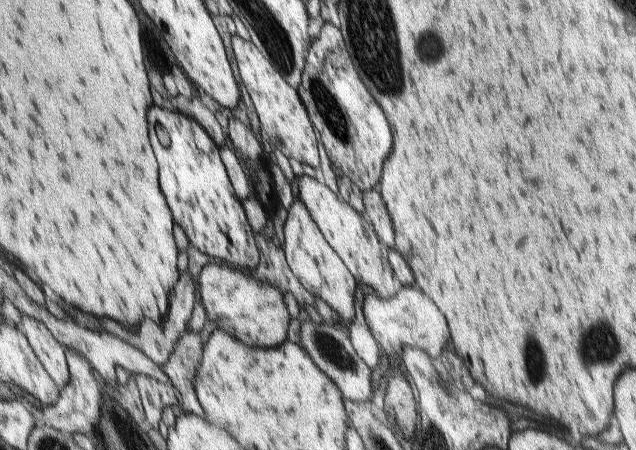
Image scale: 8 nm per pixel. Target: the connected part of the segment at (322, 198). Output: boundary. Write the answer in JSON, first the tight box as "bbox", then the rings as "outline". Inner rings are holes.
{"bbox":[298,174,401,298],"outline":[[[305,174],[298,177],[298,193],[298,199],[306,205],[308,211],[311,212],[312,219],[315,219],[315,222],[319,224],[324,239],[340,256],[340,259],[343,259],[343,262],[347,264],[357,283],[372,287],[382,298],[394,297],[400,291],[401,285],[394,277],[394,271],[392,271],[385,254],[386,250],[378,241],[376,231],[367,218],[366,212],[361,214],[361,211],[354,210],[330,187]]]}

